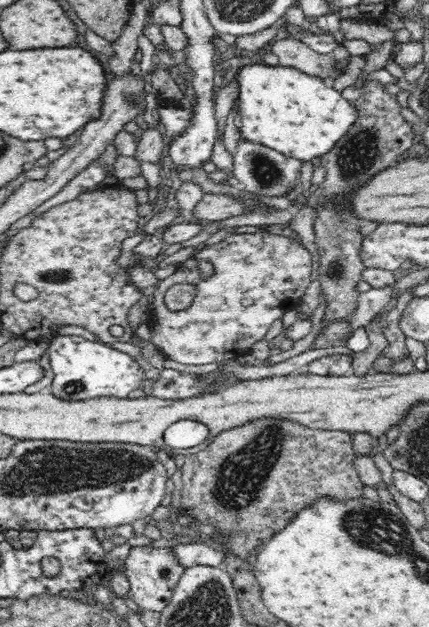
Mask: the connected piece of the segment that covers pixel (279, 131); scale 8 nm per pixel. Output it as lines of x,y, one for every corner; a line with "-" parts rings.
251,62
238,70
235,80
239,84
239,93
234,104
238,108
236,125
239,128
240,139
267,146
289,158
312,160
316,156
322,156
324,152
334,148
334,144
342,139
358,116
350,101
344,99
330,82
294,67

